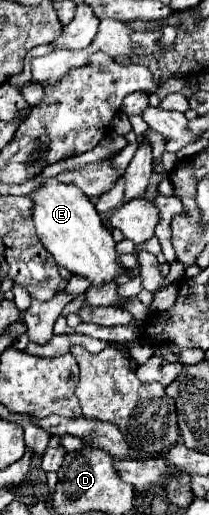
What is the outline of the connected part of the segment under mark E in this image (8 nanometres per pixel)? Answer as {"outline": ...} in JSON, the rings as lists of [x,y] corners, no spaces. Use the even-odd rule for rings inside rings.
{"outline":[[[55,177],[47,179],[41,189],[31,193],[33,205],[33,221],[41,243],[53,255],[59,267],[69,269],[71,273],[85,277],[91,285],[103,285],[115,281],[117,287],[129,281],[127,269],[119,263],[121,253],[115,249],[115,241],[111,231],[101,223],[101,217],[95,205],[73,185],[63,185]]]}

